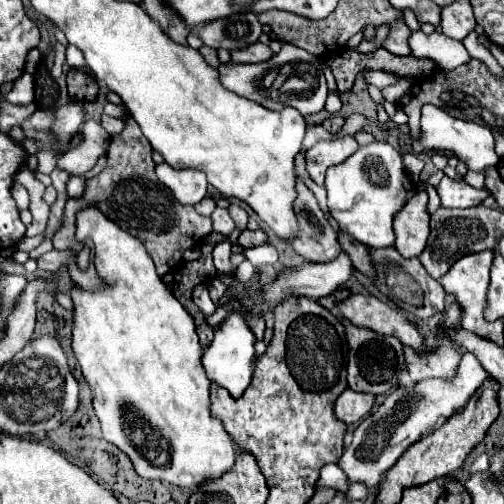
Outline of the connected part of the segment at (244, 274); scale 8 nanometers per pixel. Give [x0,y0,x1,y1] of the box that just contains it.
[235,258,255,282]

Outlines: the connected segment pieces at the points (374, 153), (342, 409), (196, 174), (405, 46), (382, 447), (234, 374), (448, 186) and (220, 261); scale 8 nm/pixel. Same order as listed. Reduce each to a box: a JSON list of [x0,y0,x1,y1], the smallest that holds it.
[[325,140,415,248],[335,388,375,424],[155,162,207,204],[383,20,411,56],[339,352,491,488],[203,314,255,396],[437,176,489,208],[213,240,233,272]]

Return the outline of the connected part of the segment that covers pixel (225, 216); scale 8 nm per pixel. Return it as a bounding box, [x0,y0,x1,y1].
[211,208,235,236]

